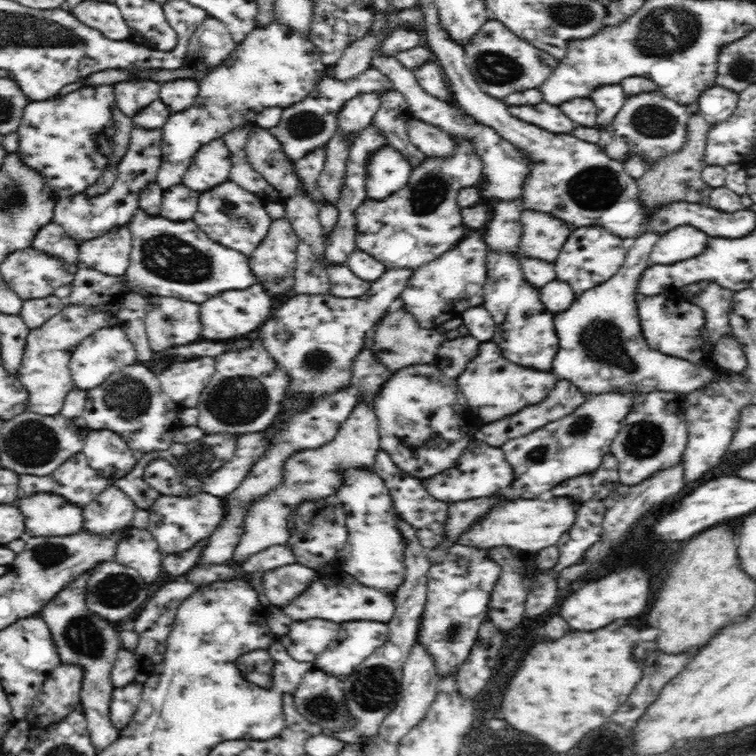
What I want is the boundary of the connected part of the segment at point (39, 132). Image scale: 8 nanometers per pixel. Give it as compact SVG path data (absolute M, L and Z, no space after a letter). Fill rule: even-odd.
M114 85L83 86L55 99L31 101L24 110L19 134L19 159L28 169L40 173L46 179L46 185L55 200L68 198L84 192L90 184L102 176L103 171L112 162L112 140L114 140L113 109L117 108Z

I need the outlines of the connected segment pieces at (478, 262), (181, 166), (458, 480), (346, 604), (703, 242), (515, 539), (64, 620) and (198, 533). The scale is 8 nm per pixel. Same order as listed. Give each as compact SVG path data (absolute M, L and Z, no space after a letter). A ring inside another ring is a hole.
M472 230L466 232L466 234L468 234L468 238L462 240L462 244L458 248L448 250L446 254L442 254L436 262L432 262L428 266L422 266L418 270L414 269L410 280L408 280L408 284L406 284L406 288L402 290L402 294L399 296L400 300L404 302L403 308L414 316L416 322L422 328L436 328L442 322L458 318L464 310L483 304L484 286L486 284L486 274L488 274L488 267L485 264L486 244L484 244L484 240L480 236L470 236Z
M272 22L264 28L256 26L252 33L246 36L242 43L238 44L235 52L222 66L216 67L206 77L198 81L200 92L198 92L196 105L185 112L172 113L166 124L161 126L163 138L160 142L162 164L159 166L160 171L155 182L163 191L183 183L184 174L204 144L223 138L227 132L234 129L255 123L258 114L264 108L278 107L284 110L294 106L296 102L302 102L320 80L327 78L326 72L327 67L322 63L320 51L306 35L276 22Z
M482 442L480 446L470 446L466 450L466 454L462 456L462 462L458 466L454 466L454 470L448 470L448 474L438 474L438 476L426 480L424 486L438 500L460 502L460 500L470 500L470 498L502 494L512 486L512 482L514 482L514 470L506 462L504 452L500 448L492 448Z
M342 574L338 582L334 578L318 578L306 594L298 596L298 600L290 602L284 612L293 621L305 621L308 618L322 618L324 621L352 622L352 620L390 622L394 616L394 596L388 591L370 586L362 586L358 580L354 580L350 574Z
M680 226L670 232L664 233L652 246L650 252L650 263L655 264L674 264L686 258L694 258L704 252L708 246L707 234L702 230L694 230L690 226Z
M552 498L548 502L542 500L514 500L506 502L502 506L496 506L486 514L482 520L478 520L470 530L466 530L458 544L462 546L474 546L480 550L490 550L498 546L506 546L512 550L522 552L540 552L542 548L554 546L560 540L560 534L572 528L576 520L576 504L570 498Z
M92 569L78 575L68 588L58 592L48 604L45 604L40 613L52 633L52 640L61 663L78 665L80 669L84 669L79 709L84 713L91 743L97 752L100 752L120 736L110 716L111 696L115 689L112 686L110 673L117 660L121 640L118 631L114 630L110 621L92 613L86 605L86 586L90 576L92 576Z
M200 492L186 498L160 495L147 511L149 513L147 530L156 538L160 548L168 554L186 552L190 546L196 546L198 540L211 536L226 516L221 497Z

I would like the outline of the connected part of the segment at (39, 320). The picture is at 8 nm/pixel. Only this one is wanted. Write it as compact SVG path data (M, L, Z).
M50 295L46 298L24 300L19 316L29 329L40 328L46 321L64 308L67 300Z

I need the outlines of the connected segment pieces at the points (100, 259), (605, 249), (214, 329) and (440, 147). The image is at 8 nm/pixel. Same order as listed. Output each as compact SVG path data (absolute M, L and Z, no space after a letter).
M126 225L110 229L108 234L80 244L80 265L86 264L86 267L104 274L122 276L130 264L132 244L132 233Z
M598 226L576 227L574 232L570 232L566 244L562 246L562 252L554 262L556 278L568 283L577 295L581 295L582 292L610 280L618 272L633 240L634 238L619 237Z
M260 282L252 284L248 290L226 290L226 294L218 294L204 304L200 304L200 320L202 320L202 336L208 340L230 340L240 338L250 332L256 332L265 320L272 315L274 302L266 294Z
M416 118L408 120L408 137L410 142L418 146L424 154L436 158L446 158L456 148L456 142L448 136L447 132Z

